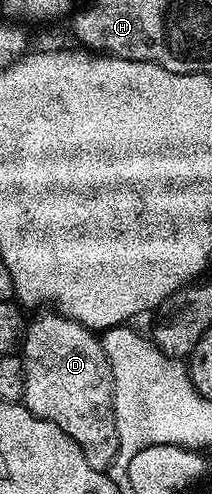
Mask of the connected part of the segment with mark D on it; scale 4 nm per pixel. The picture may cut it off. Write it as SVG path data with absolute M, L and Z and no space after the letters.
M46 311L43 317L38 317L29 322L26 326L26 337L22 340L22 348L20 350L20 360L22 363L22 395L24 404L40 419L44 419L48 423L56 423L56 427L60 427L60 431L64 431L64 435L68 435L80 447L80 451L84 451L84 459L88 459L88 467L96 467L97 469L109 470L111 463L116 459L116 451L118 450L118 436L116 435L116 419L114 418L114 380L112 379L112 371L108 359L102 350L101 340L91 330L85 329L78 321L72 321L67 317L61 316L53 311Z

